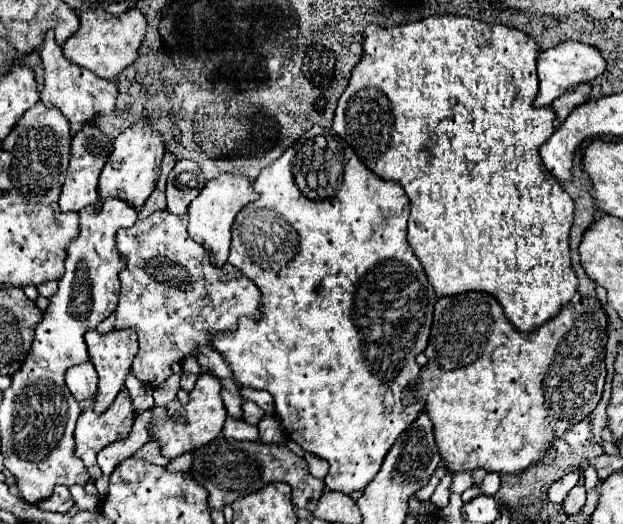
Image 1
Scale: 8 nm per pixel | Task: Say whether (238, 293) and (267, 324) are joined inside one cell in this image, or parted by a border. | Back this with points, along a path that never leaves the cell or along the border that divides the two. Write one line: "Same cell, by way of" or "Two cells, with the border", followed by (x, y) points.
Two cells, with the border (220, 332), (234, 332), (237, 329), (240, 317), (248, 316), (252, 319), (259, 319), (262, 316), (260, 307), (261, 289), (228, 261)

